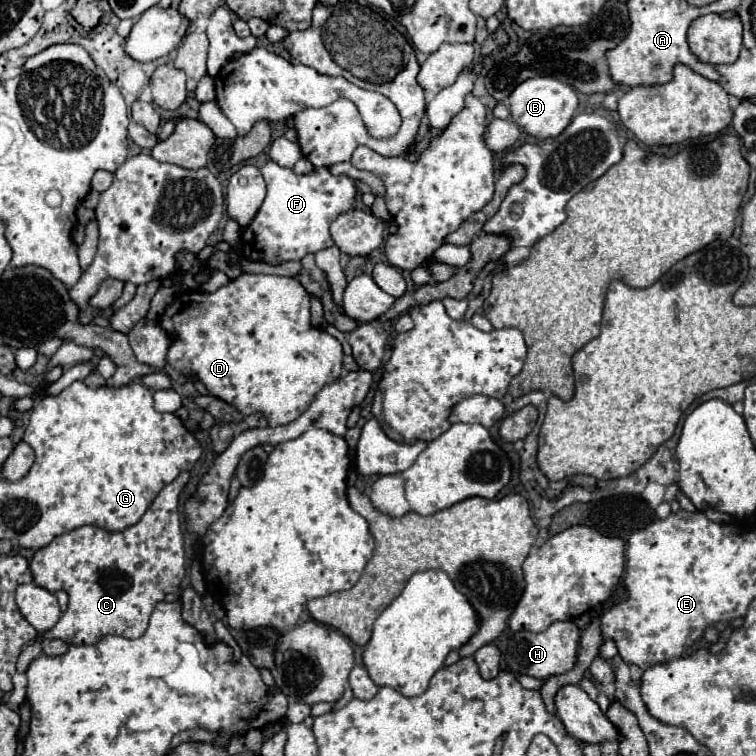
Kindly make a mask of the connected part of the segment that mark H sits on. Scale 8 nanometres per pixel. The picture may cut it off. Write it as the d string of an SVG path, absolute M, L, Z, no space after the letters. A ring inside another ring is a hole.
M553 622L545 632L529 632L529 630L521 630L515 632L509 642L507 648L503 650L503 670L521 676L533 676L539 680L545 680L551 674L563 674L567 670L573 668L575 664L575 656L577 656L577 646L579 646L580 629L571 622Z

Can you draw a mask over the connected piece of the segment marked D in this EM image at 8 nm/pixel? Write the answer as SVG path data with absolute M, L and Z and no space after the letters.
M241 274L217 294L183 292L167 306L161 318L161 328L171 334L169 364L183 376L195 372L207 390L233 404L241 414L261 412L269 426L289 424L305 412L315 394L329 382L335 382L342 373L343 348L339 340L325 330L313 328L309 320L309 294L295 278Z

